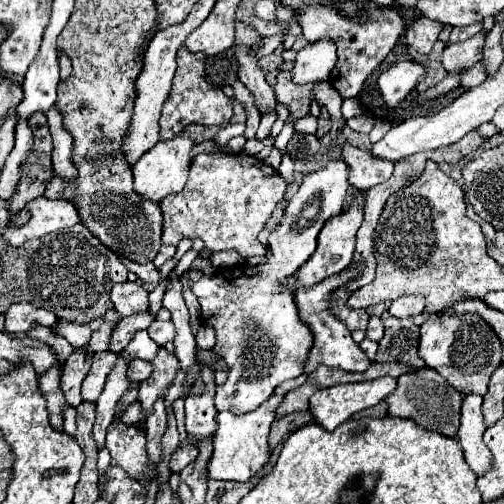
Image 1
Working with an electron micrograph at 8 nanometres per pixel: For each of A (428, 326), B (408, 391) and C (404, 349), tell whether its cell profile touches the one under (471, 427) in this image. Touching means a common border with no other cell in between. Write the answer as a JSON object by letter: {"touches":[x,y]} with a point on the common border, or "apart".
{"A":{"touches":[474,393]},"B":{"touches":[459,416]},"C":"apart"}

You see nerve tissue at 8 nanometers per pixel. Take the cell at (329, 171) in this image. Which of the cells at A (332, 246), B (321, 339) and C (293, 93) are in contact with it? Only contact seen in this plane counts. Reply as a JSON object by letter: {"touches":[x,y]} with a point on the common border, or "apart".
{"A":{"touches":[315,249]},"B":{"touches":[308,327]},"C":"apart"}

